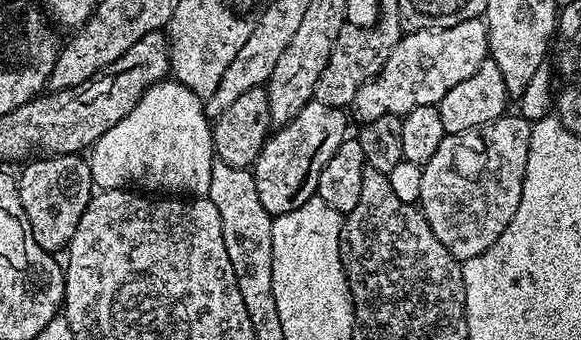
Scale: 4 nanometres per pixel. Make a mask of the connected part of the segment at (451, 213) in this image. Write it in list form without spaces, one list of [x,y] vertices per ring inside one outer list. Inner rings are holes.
[[[507,114],[479,128],[449,133],[442,139],[440,146],[436,146],[436,154],[432,154],[430,161],[421,165],[423,177],[417,203],[432,234],[453,254],[455,260],[465,262],[488,250],[488,246],[492,246],[500,234],[504,234],[508,222],[512,222],[520,206],[520,194],[526,177],[530,125],[531,121],[521,114]],[[484,220],[498,222],[492,226],[480,226]]]

